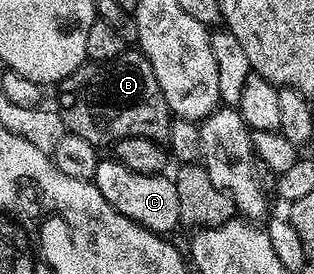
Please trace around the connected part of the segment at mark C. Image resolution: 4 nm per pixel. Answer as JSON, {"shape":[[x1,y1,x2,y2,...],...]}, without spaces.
{"shape":[[103,159,99,162,93,184,113,208,141,227,160,235,170,234,170,229,180,228,177,187,170,176,157,173,141,175,137,171,129,171,129,167,125,167,120,161]]}

